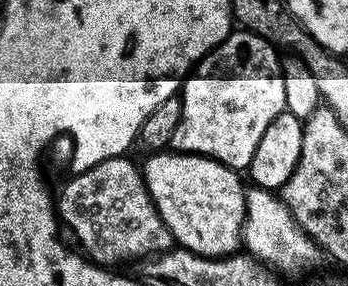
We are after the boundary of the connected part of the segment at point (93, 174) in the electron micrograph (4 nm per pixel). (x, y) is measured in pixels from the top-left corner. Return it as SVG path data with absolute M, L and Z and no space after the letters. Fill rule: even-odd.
M127 156L110 158L88 170L72 173L72 178L64 184L63 191L57 194L57 214L62 225L66 229L68 226L75 233L76 240L84 246L82 249L99 264L131 262L134 258L146 260L167 253L173 246L169 228L165 220L161 220L155 201L149 196L140 167L136 163L134 166L129 159Z

